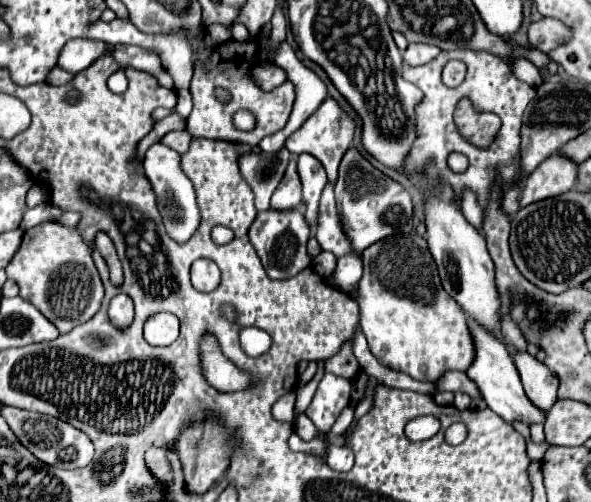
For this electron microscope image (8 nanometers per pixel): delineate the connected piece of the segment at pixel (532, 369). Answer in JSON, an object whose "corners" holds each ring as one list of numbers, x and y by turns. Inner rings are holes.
{"corners":[[508,346,512,360,516,362,516,368,520,372,522,384,524,384,524,392,526,396,544,412,550,410,550,406,554,404,556,394,558,394,558,376,554,376,554,372,550,372,550,368,546,368,546,364,542,360,538,360,536,356,516,350,514,346]]}

